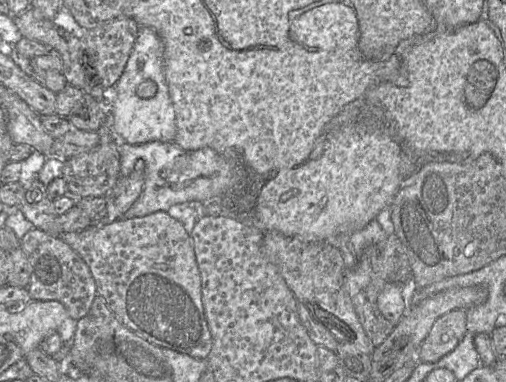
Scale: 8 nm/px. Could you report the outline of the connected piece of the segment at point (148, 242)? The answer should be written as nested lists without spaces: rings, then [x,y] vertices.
[[[39,179],[24,184],[23,198],[18,207],[35,228],[60,237],[79,254],[90,269],[98,295],[104,298],[109,309],[125,327],[160,349],[207,359],[212,348],[212,337],[202,302],[201,276],[191,236],[181,223],[165,212],[156,212],[143,217],[118,219],[110,224],[95,225],[76,232],[59,233],[56,228],[59,215],[48,196],[47,186]]]

